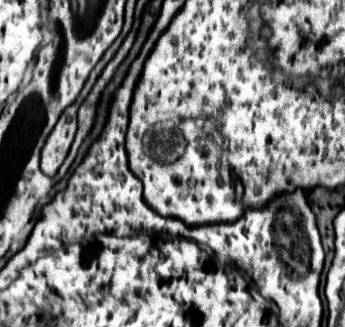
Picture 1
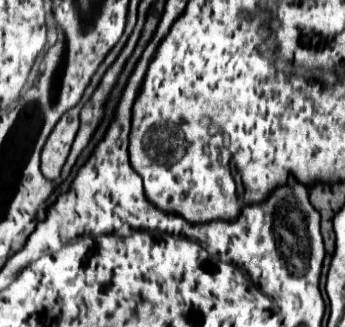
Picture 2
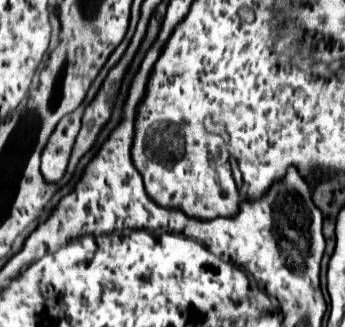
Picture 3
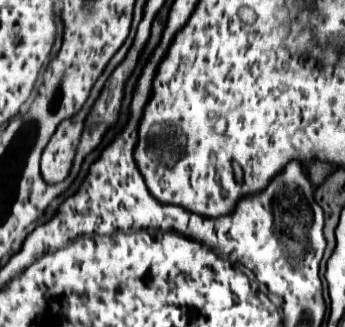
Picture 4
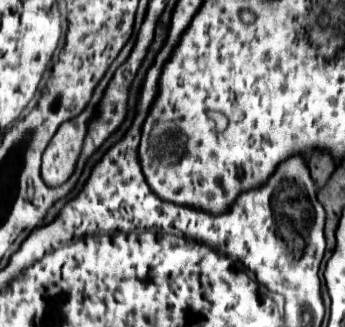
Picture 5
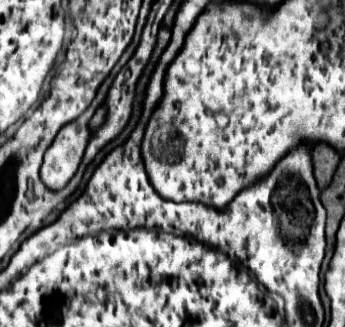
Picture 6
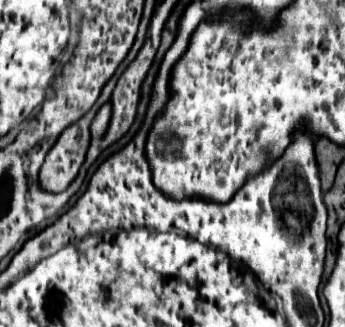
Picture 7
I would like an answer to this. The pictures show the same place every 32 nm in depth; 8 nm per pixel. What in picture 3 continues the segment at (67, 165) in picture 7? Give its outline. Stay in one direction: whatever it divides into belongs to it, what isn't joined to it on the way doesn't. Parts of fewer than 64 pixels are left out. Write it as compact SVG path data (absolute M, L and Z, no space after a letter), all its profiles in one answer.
M84 102L80 108L76 108L74 112L70 112L68 116L64 116L58 126L54 128L44 152L42 152L42 176L48 182L58 182L64 176L76 134L80 130L80 118L84 112L84 106L88 102Z

